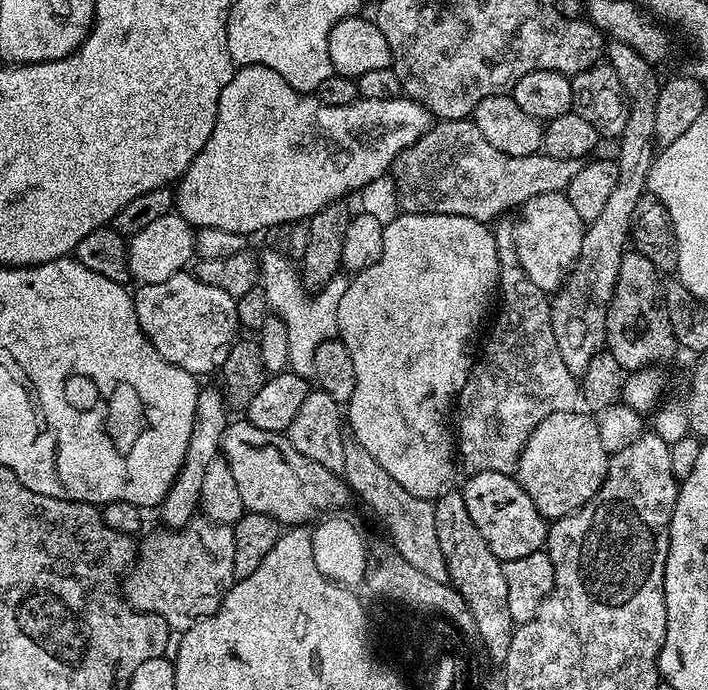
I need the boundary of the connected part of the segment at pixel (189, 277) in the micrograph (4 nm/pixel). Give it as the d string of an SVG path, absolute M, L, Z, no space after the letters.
M185 270L166 278L166 282L142 284L135 289L136 313L138 326L142 326L142 334L174 366L186 370L190 375L203 378L207 372L215 373L226 362L226 354L230 354L237 339L238 323L236 319L237 297L226 294L226 290L218 290L218 286L206 286L191 271Z

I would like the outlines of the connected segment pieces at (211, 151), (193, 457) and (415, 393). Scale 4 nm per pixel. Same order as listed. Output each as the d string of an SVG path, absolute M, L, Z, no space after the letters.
M245 64L237 67L232 73L230 82L221 90L218 98L218 114L214 122L214 130L210 138L206 138L206 146L190 162L190 166L180 177L174 188L174 208L179 216L193 229L213 228L214 230L234 230L234 234L242 234L245 238L251 237L251 232L263 233L264 229L279 224L292 224L293 222L304 222L314 215L318 210L322 210L327 204L343 201L344 196L351 192L359 193L368 183L373 182L380 176L385 175L396 161L396 156L406 150L410 145L415 144L430 127L430 113L426 111L419 100L409 100L403 95L394 97L393 100L365 100L357 98L352 104L347 104L341 108L328 108L320 103L315 95L294 90L274 70L270 70L261 64Z
M201 387L194 414L194 426L190 430L190 446L186 446L186 458L170 486L164 501L158 505L158 513L165 520L169 529L183 528L198 512L200 495L202 494L202 481L210 462L214 462L221 455L220 441L224 439L224 431L230 423L230 405L224 399L223 391L219 387Z
M404 212L384 225L382 254L374 263L349 279L346 294L342 294L342 302L338 302L338 338L346 346L346 350L350 350L350 358L354 358L354 398L350 398L346 406L347 427L356 441L377 460L378 466L382 466L382 470L386 470L386 474L390 474L390 478L394 478L398 486L410 490L414 498L435 501L451 485L448 483L452 480L452 460L454 464L454 405L472 373L474 353L478 348L476 335L480 332L480 323L483 322L488 307L491 304L493 307L500 282L499 269L496 238L493 229L485 221L429 212Z

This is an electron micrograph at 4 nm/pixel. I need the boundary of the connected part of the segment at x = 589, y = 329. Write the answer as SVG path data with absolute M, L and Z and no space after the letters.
M612 40L606 48L606 63L618 74L618 82L622 82L624 99L628 105L628 117L622 134L618 137L620 153L614 156L618 166L618 182L614 182L614 194L606 202L606 207L598 218L594 218L584 230L582 238L582 250L558 291L551 297L552 306L552 329L554 330L554 342L558 342L558 354L562 354L562 362L566 362L566 370L577 378L583 376L590 366L590 362L605 347L606 316L611 304L611 296L614 294L614 286L618 282L618 266L622 264L626 249L630 244L632 234L632 222L636 218L638 209L641 207L640 199L646 196L648 187L648 172L652 169L654 159L654 118L658 110L658 94L660 93L661 77L656 77L657 69L638 54L626 42Z

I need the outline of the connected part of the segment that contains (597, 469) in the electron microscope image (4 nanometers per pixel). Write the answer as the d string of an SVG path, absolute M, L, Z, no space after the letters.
M583 411L559 412L542 418L530 434L527 446L520 452L514 473L522 490L530 494L530 502L551 522L577 512L602 486L608 473L610 453L598 438L598 426L591 415Z

